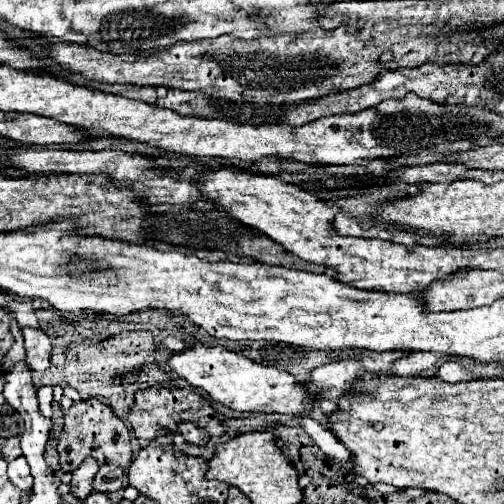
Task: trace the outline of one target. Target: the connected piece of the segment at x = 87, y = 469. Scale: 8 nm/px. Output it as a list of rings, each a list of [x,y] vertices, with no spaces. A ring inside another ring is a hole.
[[[86,459],[74,473],[72,473],[72,481],[70,481],[70,487],[72,487],[72,495],[78,497],[78,499],[86,499],[90,493],[92,493],[92,479],[96,477],[96,471],[98,471],[98,463],[92,461],[92,459]]]

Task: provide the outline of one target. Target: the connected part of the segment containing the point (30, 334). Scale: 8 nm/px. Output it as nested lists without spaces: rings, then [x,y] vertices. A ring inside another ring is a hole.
[[[22,327],[22,335],[26,345],[26,363],[34,371],[46,371],[50,367],[50,351],[52,351],[48,335],[32,327]]]

